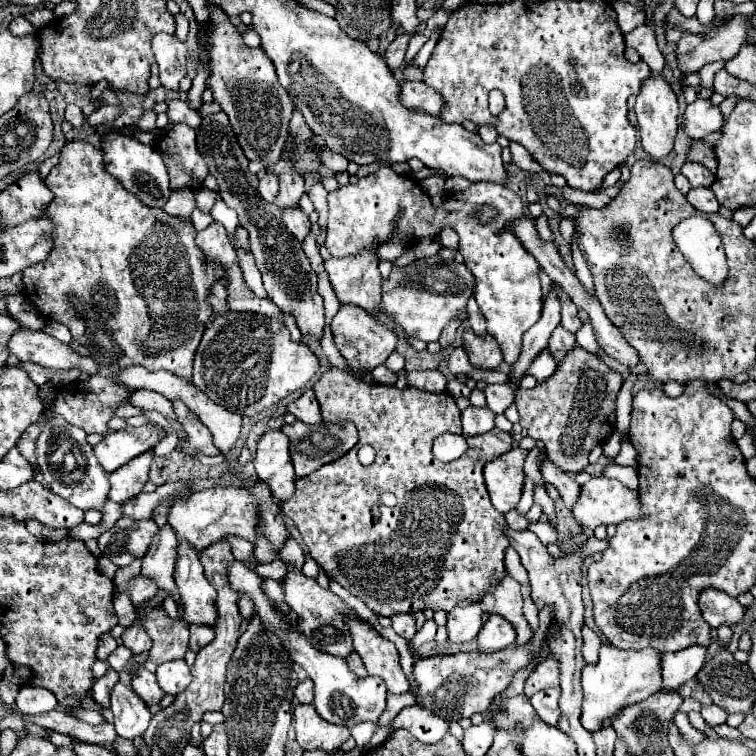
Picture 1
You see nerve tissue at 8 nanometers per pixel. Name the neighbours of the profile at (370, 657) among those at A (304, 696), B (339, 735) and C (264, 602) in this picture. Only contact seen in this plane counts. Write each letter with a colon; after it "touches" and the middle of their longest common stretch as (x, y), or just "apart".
A: apart
B: apart
C: touches (381, 679)

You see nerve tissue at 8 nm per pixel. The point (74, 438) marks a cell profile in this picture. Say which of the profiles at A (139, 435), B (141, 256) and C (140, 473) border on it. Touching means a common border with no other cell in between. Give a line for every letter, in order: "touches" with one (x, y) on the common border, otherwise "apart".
A: touches (98, 462)
B: touches (69, 423)
C: touches (109, 486)

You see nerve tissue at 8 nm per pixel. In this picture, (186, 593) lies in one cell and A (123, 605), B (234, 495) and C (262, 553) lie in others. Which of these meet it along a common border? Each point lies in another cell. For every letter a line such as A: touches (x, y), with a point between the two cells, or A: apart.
A: apart
B: touches (189, 545)
C: apart

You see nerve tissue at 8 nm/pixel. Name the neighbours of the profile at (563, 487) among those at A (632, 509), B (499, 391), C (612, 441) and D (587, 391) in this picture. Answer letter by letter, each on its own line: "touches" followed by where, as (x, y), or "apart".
A: touches (577, 499)
B: apart
C: apart
D: touches (557, 466)

